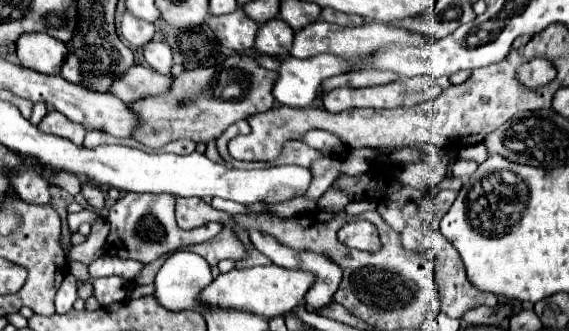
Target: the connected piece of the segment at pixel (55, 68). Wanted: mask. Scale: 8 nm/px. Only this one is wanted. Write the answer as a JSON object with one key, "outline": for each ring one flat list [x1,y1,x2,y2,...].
{"outline":[[24,33,16,41,16,55,20,65,34,69,38,73,58,75,60,67,68,55,66,43,44,35,44,33]]}

